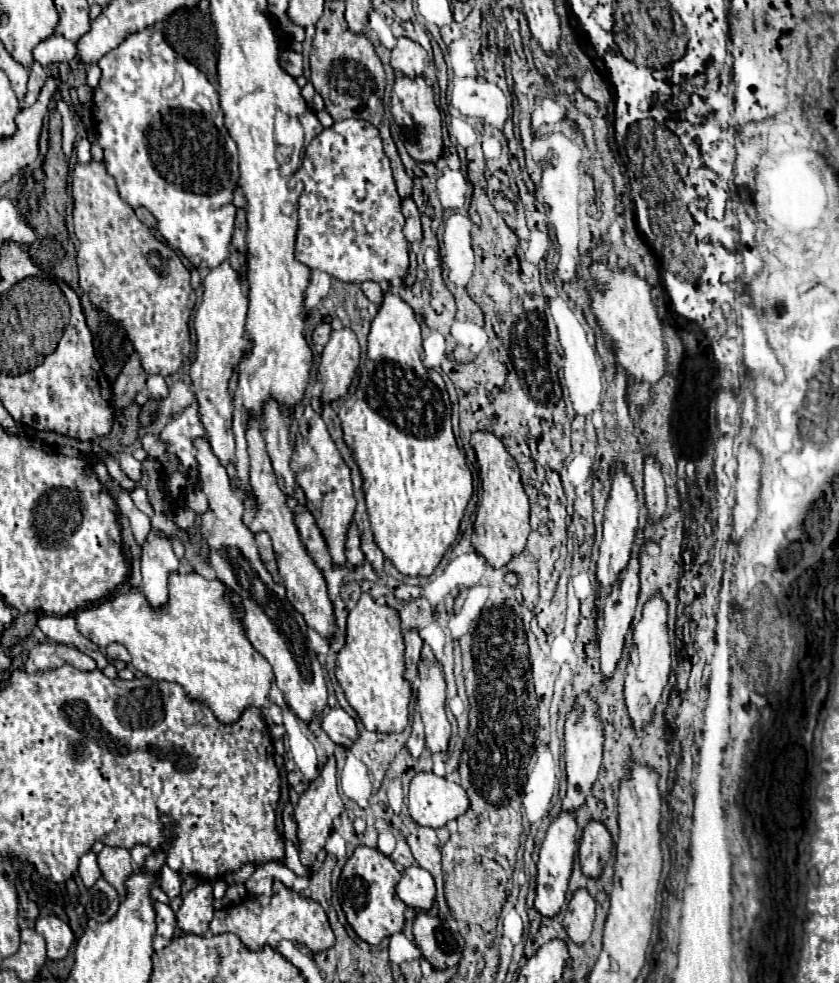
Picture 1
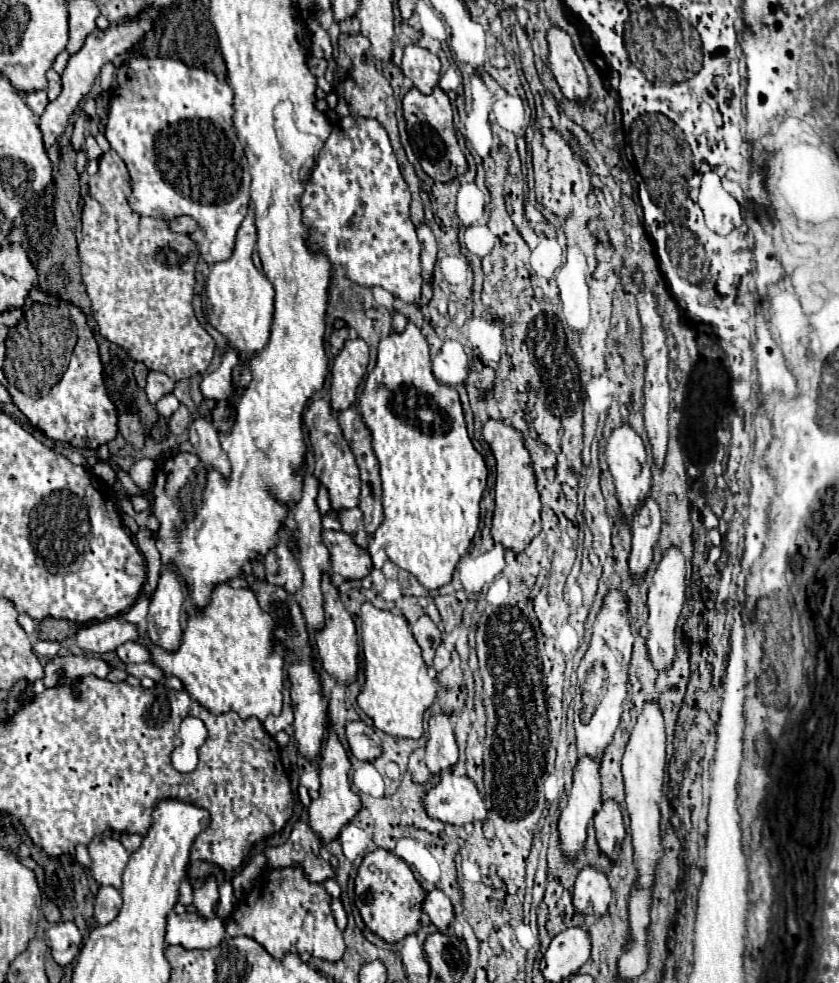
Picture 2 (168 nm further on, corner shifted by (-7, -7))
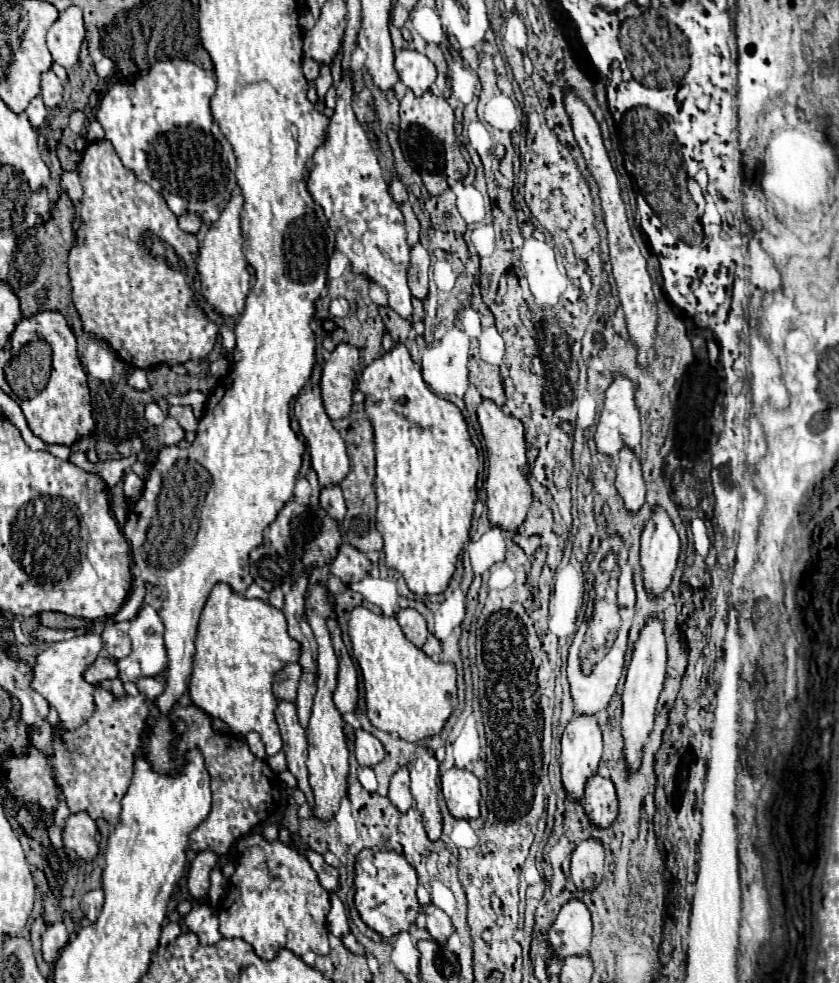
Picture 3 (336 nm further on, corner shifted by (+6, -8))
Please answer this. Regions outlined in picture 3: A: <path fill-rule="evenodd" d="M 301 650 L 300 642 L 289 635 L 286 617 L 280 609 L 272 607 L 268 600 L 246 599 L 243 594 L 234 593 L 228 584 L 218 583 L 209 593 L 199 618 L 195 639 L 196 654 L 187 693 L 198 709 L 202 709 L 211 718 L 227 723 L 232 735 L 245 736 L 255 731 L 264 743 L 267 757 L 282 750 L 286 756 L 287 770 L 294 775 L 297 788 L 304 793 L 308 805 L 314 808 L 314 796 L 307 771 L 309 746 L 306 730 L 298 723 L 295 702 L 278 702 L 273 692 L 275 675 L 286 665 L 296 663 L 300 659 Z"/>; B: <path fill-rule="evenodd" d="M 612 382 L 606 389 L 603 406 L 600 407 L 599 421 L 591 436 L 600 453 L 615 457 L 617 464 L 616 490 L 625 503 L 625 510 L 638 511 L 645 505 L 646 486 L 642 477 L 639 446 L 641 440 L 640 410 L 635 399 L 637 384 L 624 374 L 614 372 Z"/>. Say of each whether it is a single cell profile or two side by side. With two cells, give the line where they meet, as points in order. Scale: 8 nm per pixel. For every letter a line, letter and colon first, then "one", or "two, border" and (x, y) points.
A: two, border (279, 702), (274, 712), (274, 718), (282, 741), (281, 749)
B: two, border (638, 453), (625, 445), (617, 452), (616, 458)

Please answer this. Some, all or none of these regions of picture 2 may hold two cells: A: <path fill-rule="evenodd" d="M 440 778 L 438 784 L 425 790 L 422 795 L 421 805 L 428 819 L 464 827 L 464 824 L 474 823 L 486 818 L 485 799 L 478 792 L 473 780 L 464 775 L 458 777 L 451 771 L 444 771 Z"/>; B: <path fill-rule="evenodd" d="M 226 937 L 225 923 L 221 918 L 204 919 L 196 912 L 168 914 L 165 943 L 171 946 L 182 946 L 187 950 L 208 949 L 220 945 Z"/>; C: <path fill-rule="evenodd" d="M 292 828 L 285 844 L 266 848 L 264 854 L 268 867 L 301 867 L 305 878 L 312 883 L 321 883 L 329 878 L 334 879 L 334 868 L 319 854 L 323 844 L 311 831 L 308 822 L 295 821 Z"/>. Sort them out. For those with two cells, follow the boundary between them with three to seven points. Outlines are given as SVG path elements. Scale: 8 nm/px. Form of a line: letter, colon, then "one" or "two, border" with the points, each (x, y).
A: one
B: one
C: one

